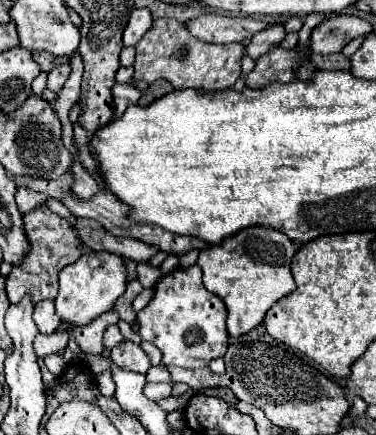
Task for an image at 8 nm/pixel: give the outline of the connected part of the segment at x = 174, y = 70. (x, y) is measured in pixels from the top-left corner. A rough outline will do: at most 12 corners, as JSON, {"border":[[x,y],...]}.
{"border":[[175,18],[139,40],[131,84],[223,90],[245,44],[209,44]]}

